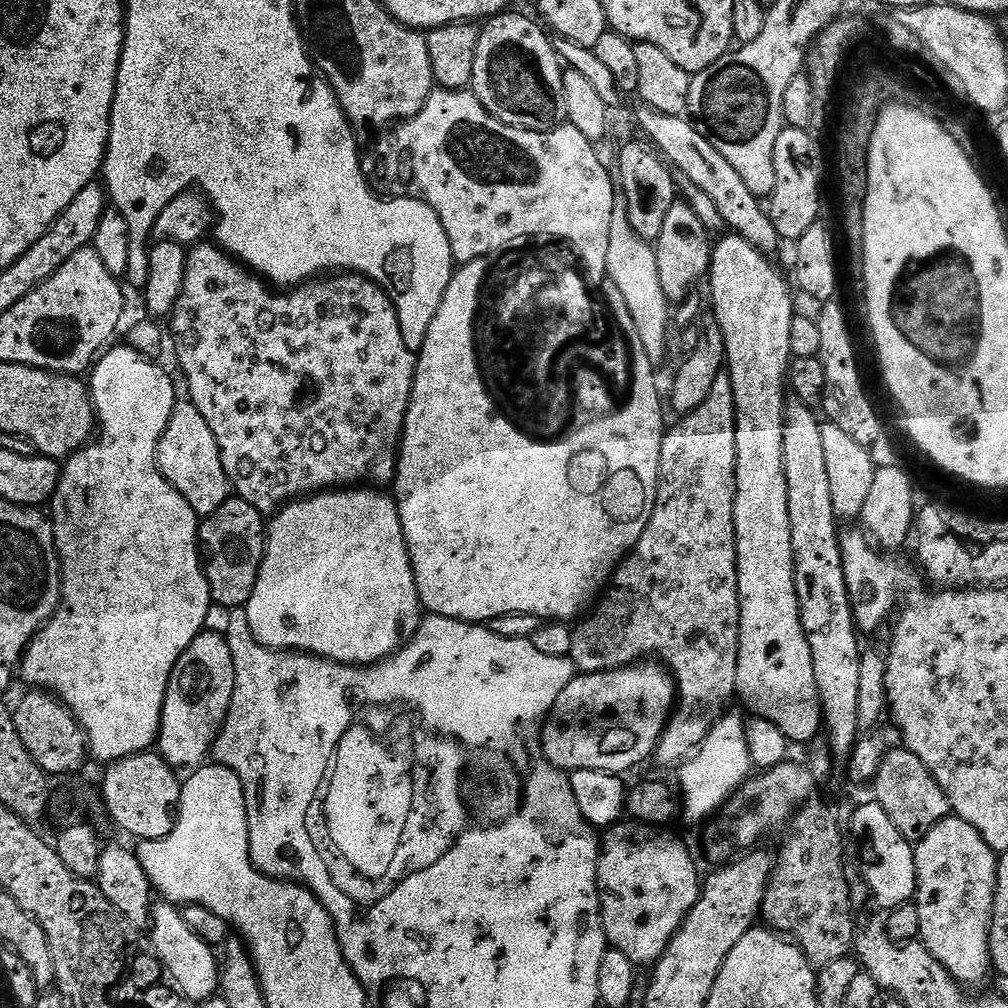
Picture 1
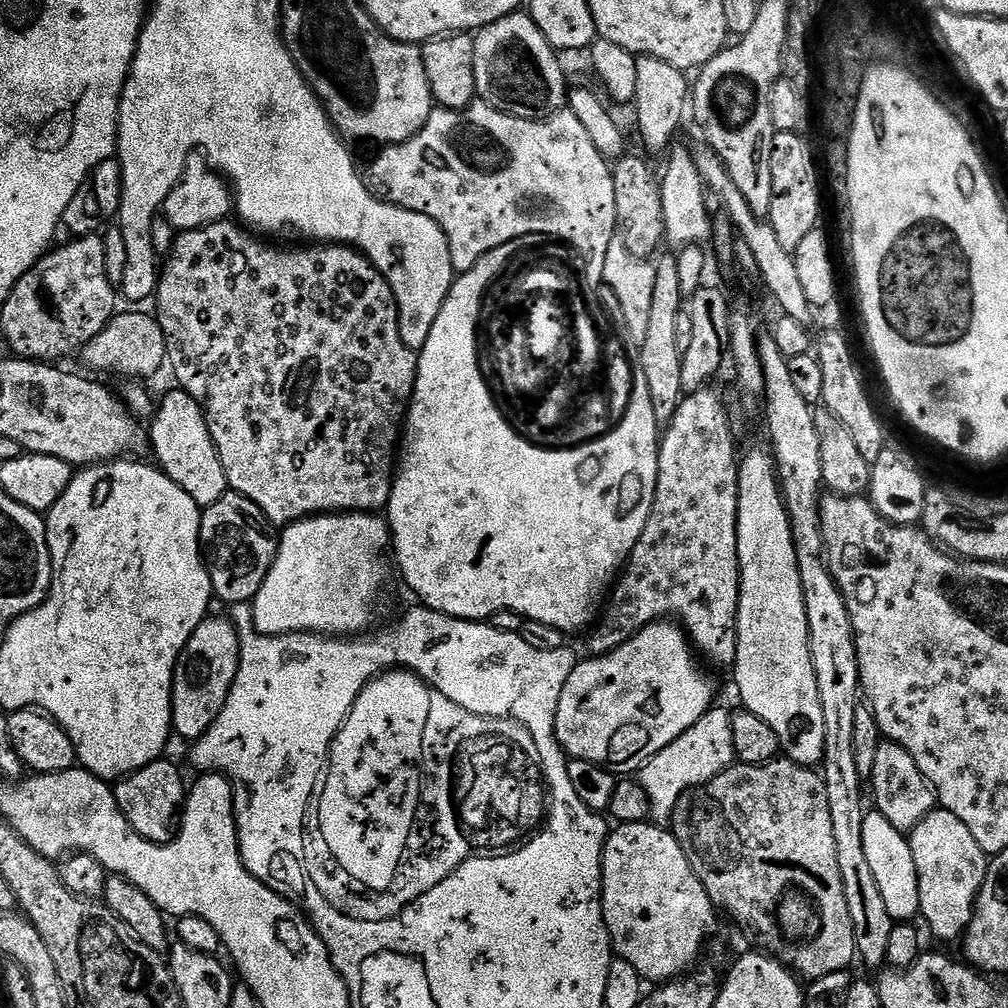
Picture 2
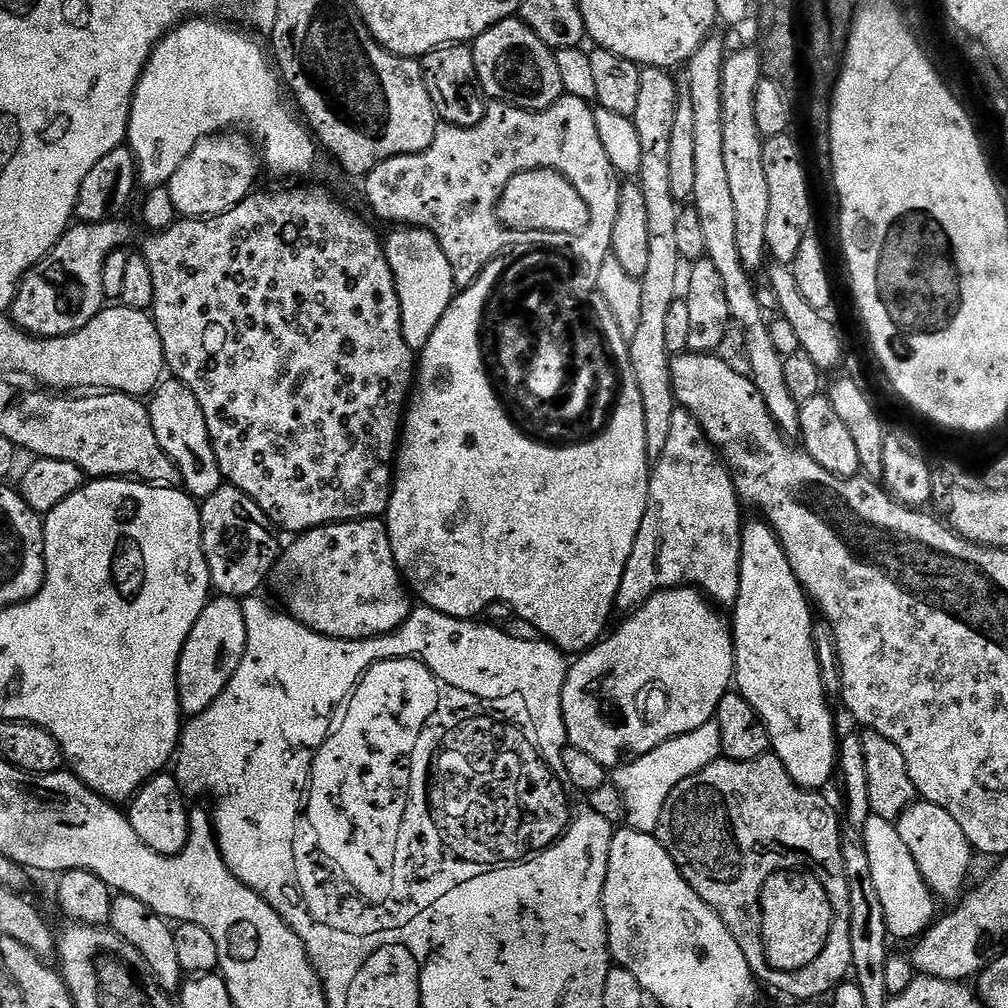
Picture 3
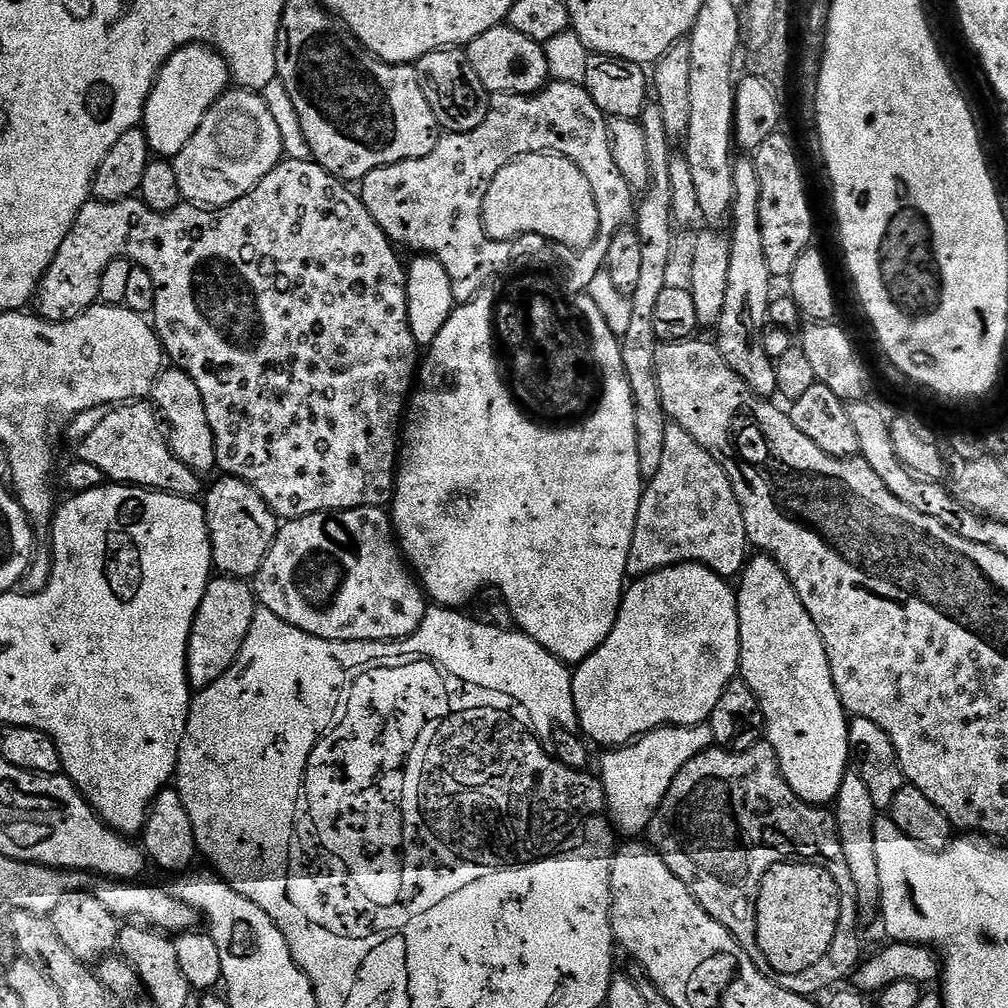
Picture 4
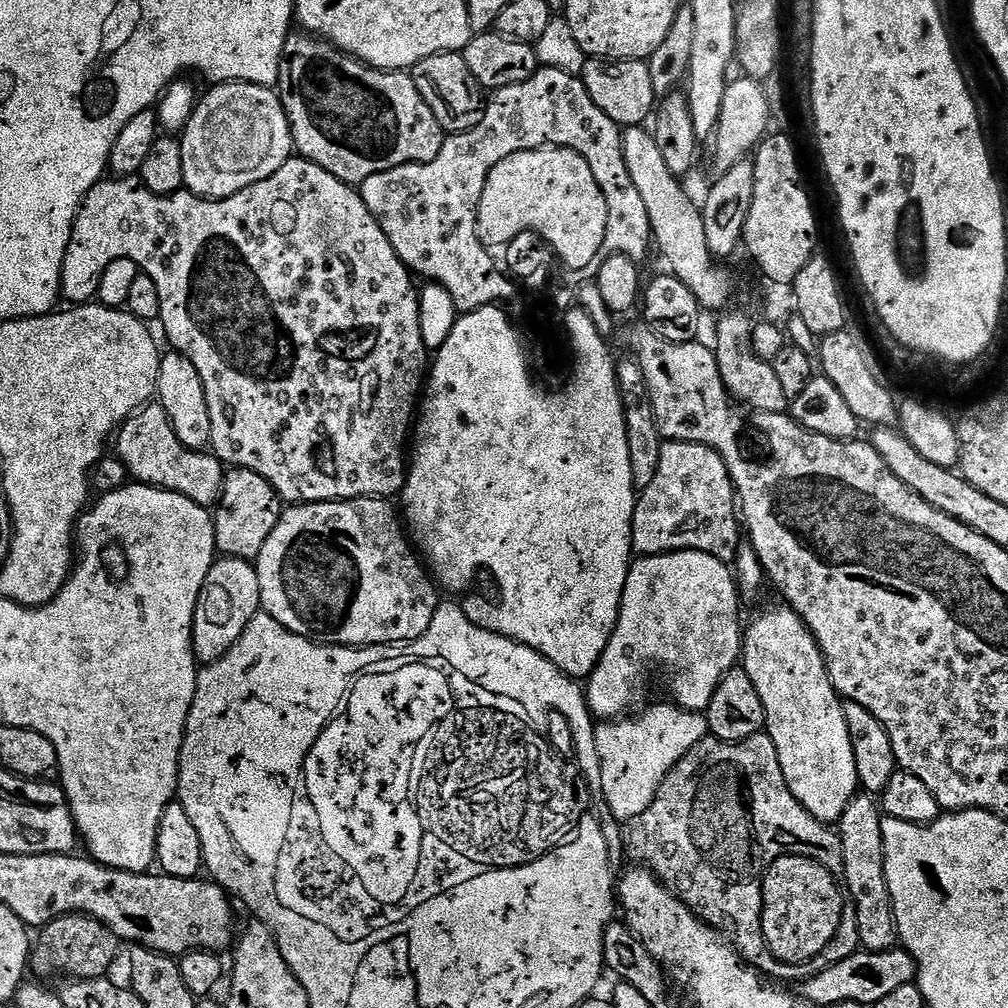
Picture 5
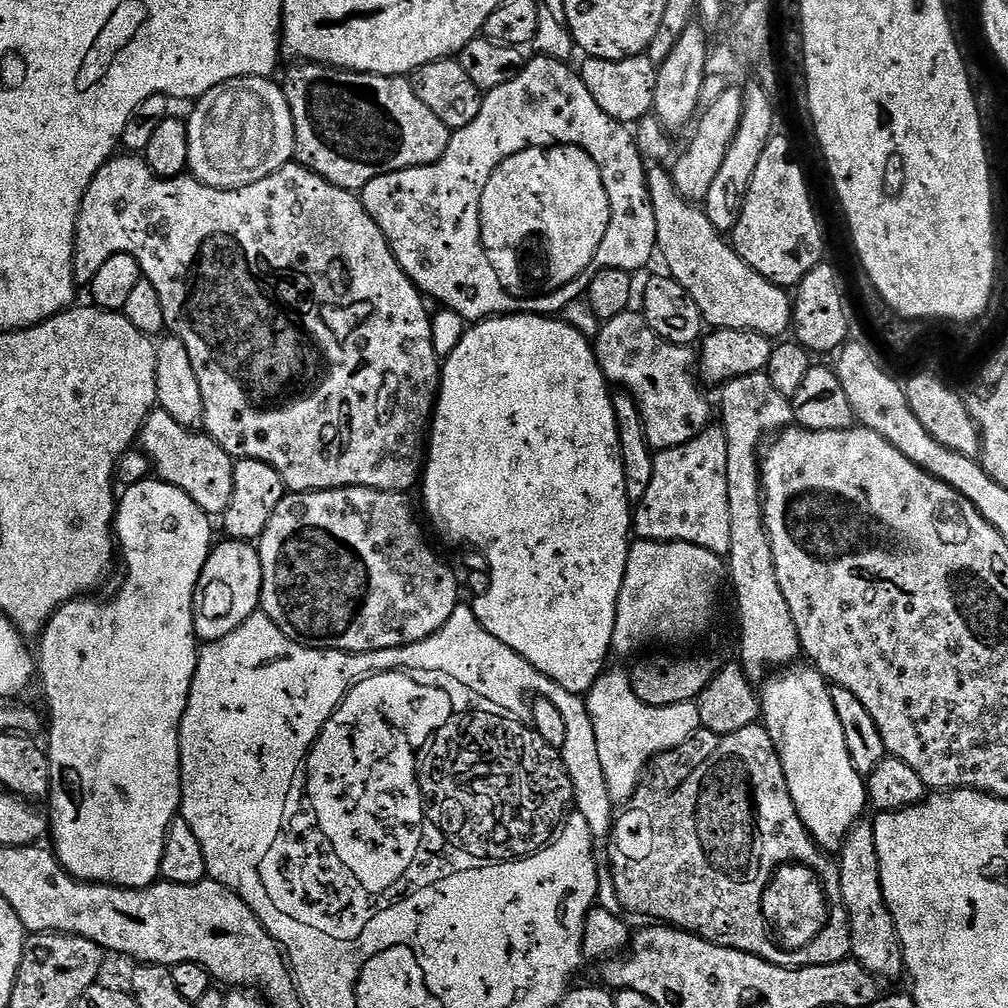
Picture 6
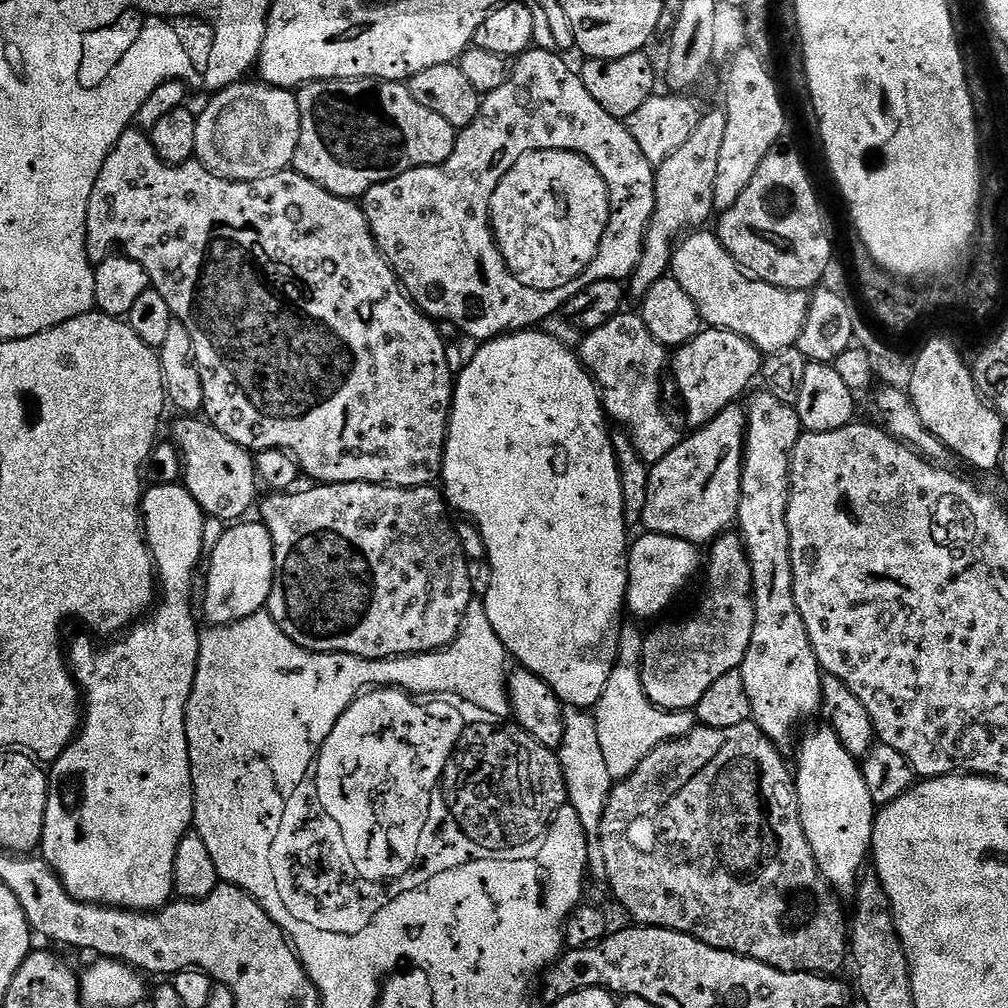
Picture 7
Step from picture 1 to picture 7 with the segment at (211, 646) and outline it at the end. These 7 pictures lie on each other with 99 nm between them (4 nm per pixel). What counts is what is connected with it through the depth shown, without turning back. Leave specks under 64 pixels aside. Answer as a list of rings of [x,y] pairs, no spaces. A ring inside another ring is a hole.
[[[236,522],[225,527],[222,538],[211,545],[212,557],[208,560],[208,581],[204,584],[204,616],[207,623],[212,626],[233,624],[242,618],[250,618],[250,614],[261,611],[267,605],[274,578],[274,548],[272,535],[268,533],[268,527],[263,522],[256,524],[244,524],[248,522]]]

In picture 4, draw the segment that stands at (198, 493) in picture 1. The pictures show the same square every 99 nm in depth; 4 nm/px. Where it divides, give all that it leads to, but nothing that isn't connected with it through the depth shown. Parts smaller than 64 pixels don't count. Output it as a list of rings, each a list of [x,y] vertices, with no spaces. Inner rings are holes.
[[[168,366],[161,371],[156,384],[152,388],[151,403],[158,409],[163,423],[166,425],[168,444],[172,452],[190,470],[201,474],[215,473],[216,439],[210,430],[210,422],[206,414],[206,406],[198,386],[194,386],[194,378],[175,366]]]

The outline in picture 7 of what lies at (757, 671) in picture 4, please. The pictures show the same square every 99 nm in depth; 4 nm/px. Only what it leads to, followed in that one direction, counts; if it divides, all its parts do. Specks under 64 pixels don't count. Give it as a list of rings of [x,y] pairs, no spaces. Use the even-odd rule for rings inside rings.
[[[821,726],[801,742],[796,764],[794,760],[794,779],[802,830],[820,875],[838,891],[851,893],[862,874],[860,866],[870,856],[878,811],[870,790],[866,790],[861,765],[844,749],[831,728]]]

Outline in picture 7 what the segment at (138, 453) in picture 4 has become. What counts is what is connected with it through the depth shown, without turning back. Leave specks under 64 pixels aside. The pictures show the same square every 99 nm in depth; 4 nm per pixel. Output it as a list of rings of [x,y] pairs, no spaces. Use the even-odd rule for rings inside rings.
[[[180,418],[172,428],[171,443],[180,453],[182,483],[198,502],[205,517],[225,522],[236,522],[257,503],[258,477],[253,453],[230,442],[213,424],[204,418]]]

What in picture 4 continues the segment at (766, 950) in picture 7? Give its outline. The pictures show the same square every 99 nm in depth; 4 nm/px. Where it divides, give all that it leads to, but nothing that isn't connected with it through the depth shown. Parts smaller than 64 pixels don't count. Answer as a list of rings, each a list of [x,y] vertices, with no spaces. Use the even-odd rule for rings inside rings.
[[[761,742],[745,752],[727,752],[725,748],[713,746],[686,762],[686,766],[682,766],[674,778],[662,806],[654,814],[646,836],[652,839],[649,840],[651,847],[663,858],[666,866],[670,866],[672,873],[688,887],[690,894],[694,894],[702,910],[706,910],[714,922],[722,922],[722,926],[730,930],[738,946],[750,954],[754,966],[761,970],[768,968],[767,960],[759,950],[756,921],[756,903],[763,876],[776,863],[791,860],[818,862],[842,890],[837,934],[820,962],[800,974],[775,974],[774,979],[778,986],[782,986],[782,990],[790,990],[790,994],[816,998],[819,992],[827,993],[835,989],[844,982],[839,980],[847,976],[849,979],[860,967],[860,928],[856,923],[861,923],[862,917],[856,901],[858,889],[854,886],[854,878],[850,878],[850,866],[842,850],[838,826],[835,819],[830,818],[827,807],[808,804],[798,798],[794,790],[790,790],[771,744]]]

